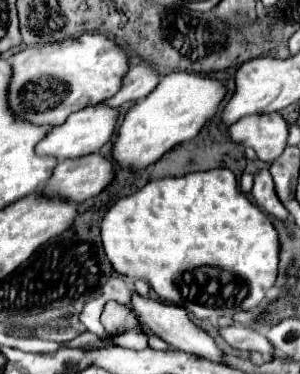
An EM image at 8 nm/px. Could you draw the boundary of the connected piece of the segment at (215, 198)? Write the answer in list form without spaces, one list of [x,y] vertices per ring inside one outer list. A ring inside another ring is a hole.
[[[224,167],[202,171],[202,173],[188,173],[184,177],[164,177],[164,179],[158,179],[158,181],[150,181],[150,183],[146,183],[146,187],[142,187],[134,195],[118,199],[108,209],[108,213],[104,215],[100,229],[102,229],[102,245],[104,245],[106,257],[112,263],[114,271],[118,271],[122,275],[128,275],[128,277],[134,277],[134,279],[144,279],[156,291],[156,295],[162,301],[174,303],[174,305],[182,305],[198,319],[216,321],[218,317],[234,317],[236,313],[242,313],[242,311],[254,311],[254,309],[258,309],[264,303],[266,293],[274,287],[274,281],[276,281],[278,261],[280,261],[280,239],[278,239],[278,233],[276,233],[272,221],[268,219],[268,215],[260,207],[256,207],[238,189],[234,173],[230,169],[224,169]]]

